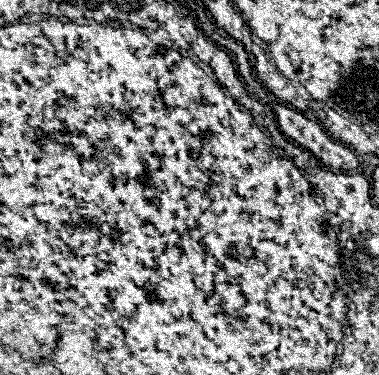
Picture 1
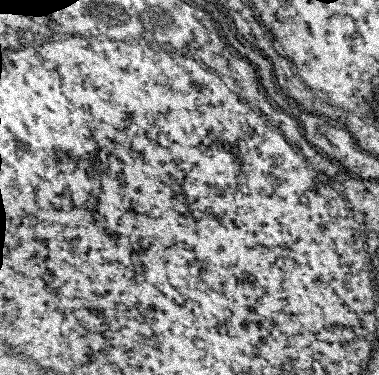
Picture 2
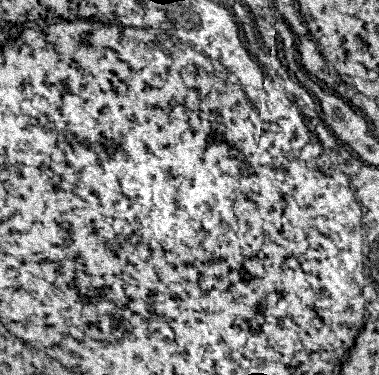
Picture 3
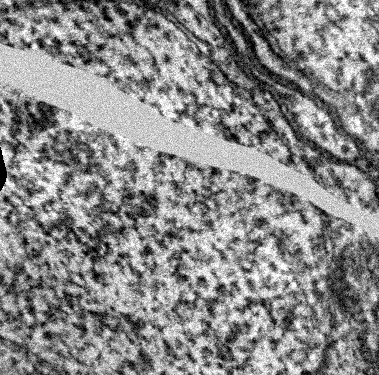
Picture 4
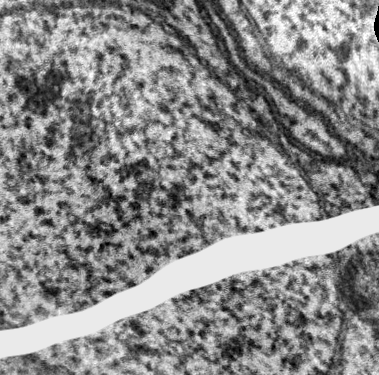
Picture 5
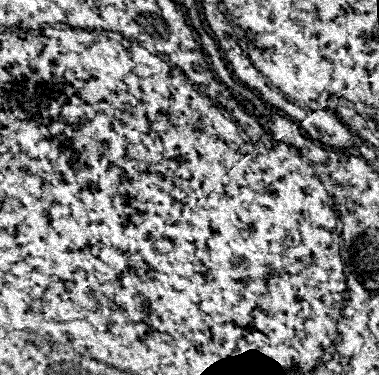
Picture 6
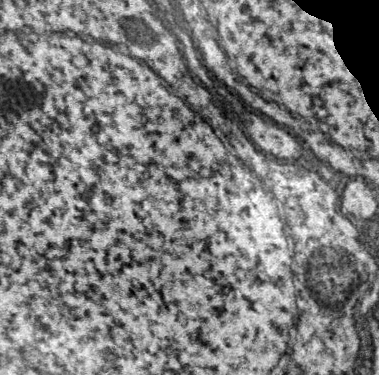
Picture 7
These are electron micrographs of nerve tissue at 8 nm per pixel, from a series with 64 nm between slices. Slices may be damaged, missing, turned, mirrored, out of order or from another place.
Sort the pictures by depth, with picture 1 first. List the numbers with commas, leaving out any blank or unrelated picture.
1, 2, 3, 4, 5, 6, 7

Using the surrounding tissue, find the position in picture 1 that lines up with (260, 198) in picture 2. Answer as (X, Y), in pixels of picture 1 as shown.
(230, 185)

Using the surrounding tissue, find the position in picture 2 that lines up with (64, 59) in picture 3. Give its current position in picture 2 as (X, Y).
(48, 81)

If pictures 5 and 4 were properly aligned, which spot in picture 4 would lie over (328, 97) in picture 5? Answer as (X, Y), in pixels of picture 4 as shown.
(336, 90)

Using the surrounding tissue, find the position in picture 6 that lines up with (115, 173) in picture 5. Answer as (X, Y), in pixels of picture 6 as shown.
(108, 198)

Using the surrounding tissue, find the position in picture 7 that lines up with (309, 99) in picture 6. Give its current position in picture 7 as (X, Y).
(289, 101)

